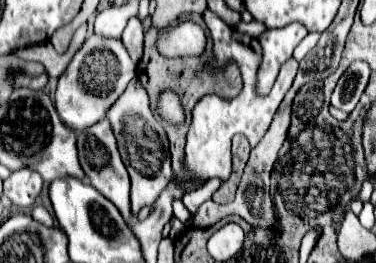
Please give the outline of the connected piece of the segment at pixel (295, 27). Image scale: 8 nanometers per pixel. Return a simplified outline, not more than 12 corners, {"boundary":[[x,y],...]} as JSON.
{"boundary":[[300,23],[268,29],[258,93],[268,95],[280,65],[308,35]]}

